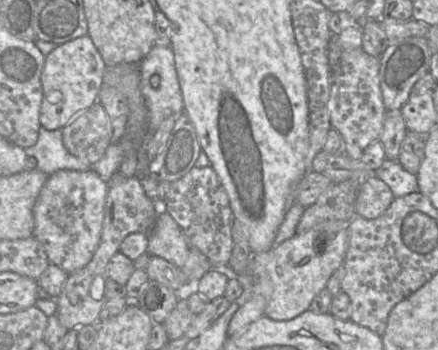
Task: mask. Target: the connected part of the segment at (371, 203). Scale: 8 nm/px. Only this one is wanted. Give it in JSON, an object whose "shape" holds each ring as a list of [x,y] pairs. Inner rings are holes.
{"shape":[[[377,176],[368,178],[359,185],[355,212],[357,216],[375,219],[381,216],[394,199],[389,186]]]}

